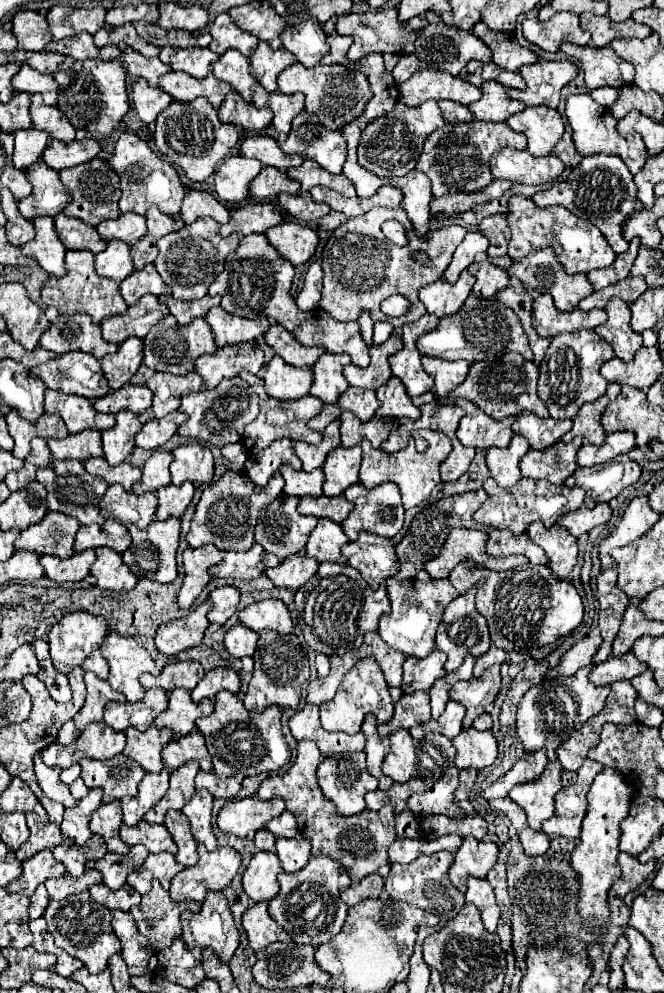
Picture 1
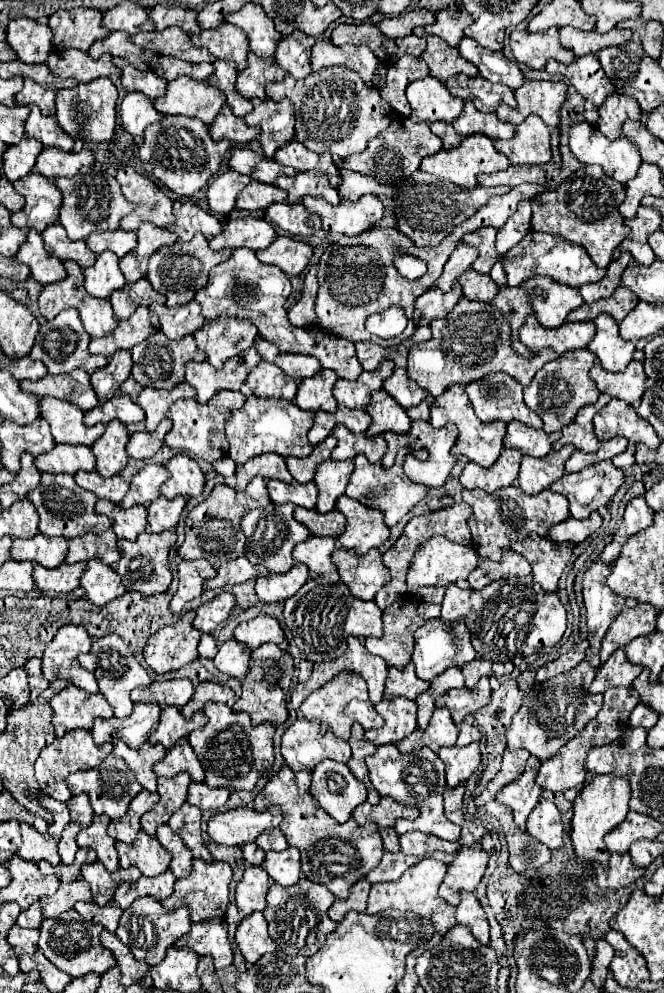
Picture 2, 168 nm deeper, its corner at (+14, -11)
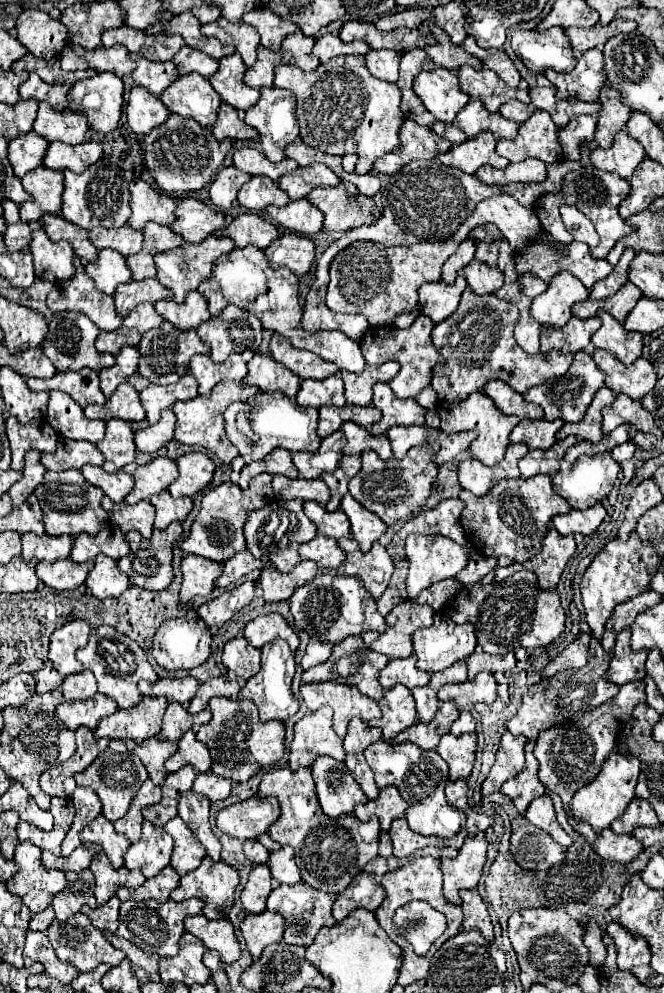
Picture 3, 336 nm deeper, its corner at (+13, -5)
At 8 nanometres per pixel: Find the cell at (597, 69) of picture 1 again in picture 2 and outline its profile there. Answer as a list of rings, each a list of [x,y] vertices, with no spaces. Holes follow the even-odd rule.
[[[593,54],[575,58],[573,64],[561,64],[551,58],[551,60],[547,60],[545,70],[551,74],[565,76],[571,82],[571,86],[575,86],[575,90],[583,98],[591,100],[595,106],[601,106],[605,102],[605,98],[615,92],[611,80],[605,76],[605,72],[599,64],[599,58]]]

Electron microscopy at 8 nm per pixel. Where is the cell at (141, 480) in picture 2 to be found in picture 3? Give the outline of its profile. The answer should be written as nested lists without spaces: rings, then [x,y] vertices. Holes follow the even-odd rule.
[[[156,458],[144,466],[138,466],[132,476],[136,484],[132,492],[126,496],[128,504],[148,500],[150,496],[166,490],[178,478],[178,466],[170,458]]]

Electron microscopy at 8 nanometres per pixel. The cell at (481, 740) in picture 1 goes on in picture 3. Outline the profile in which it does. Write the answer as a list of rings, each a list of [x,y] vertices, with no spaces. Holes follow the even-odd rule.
[[[444,734],[436,752],[448,762],[450,766],[450,780],[468,778],[474,766],[476,756],[476,734]]]

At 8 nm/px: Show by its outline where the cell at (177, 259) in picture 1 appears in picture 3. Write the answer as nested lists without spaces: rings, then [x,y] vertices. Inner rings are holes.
[[[210,236],[198,244],[184,242],[184,246],[178,246],[178,250],[170,250],[170,252],[162,252],[162,254],[154,256],[156,270],[158,270],[156,278],[162,286],[166,286],[168,290],[174,292],[176,302],[184,302],[188,292],[196,290],[200,286],[200,282],[210,278],[210,272],[212,272],[216,258],[222,254],[228,254],[234,248],[236,246],[234,246],[234,242],[230,242],[230,238],[216,238],[216,236]]]

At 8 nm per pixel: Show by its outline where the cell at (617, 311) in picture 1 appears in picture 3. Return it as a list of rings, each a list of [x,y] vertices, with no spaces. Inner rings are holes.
[[[598,310],[598,318],[602,320],[602,326],[592,336],[594,348],[610,352],[626,366],[642,356],[642,334],[626,332],[622,322],[618,322],[606,310]]]

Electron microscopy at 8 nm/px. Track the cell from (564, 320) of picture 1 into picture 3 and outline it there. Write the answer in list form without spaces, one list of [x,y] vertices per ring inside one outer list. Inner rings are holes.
[[[576,316],[570,318],[570,322],[564,328],[542,328],[540,338],[540,354],[548,354],[552,350],[558,350],[560,354],[576,354],[580,350],[590,348],[592,334],[600,328],[600,318],[588,318],[580,320]]]

